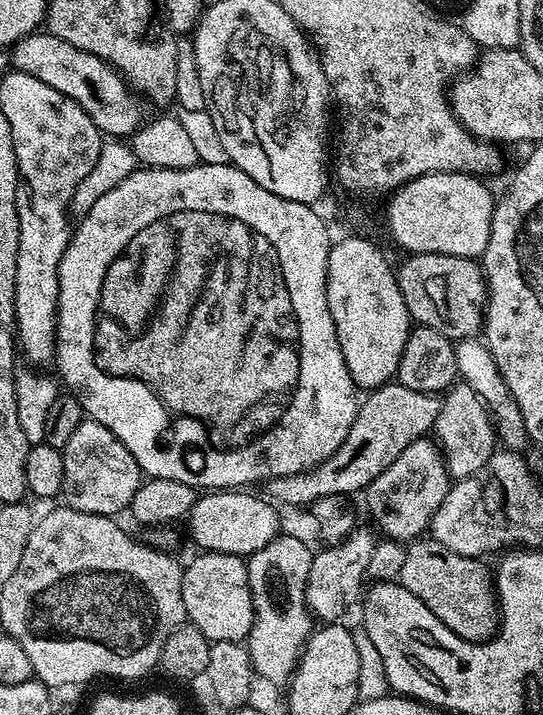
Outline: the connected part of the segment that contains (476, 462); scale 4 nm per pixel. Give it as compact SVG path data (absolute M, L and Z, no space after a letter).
M453 383L452 387L443 393L440 413L434 429L434 439L440 445L440 451L443 452L448 467L448 475L453 481L465 480L468 476L485 471L492 453L497 451L498 437L487 406L468 384Z

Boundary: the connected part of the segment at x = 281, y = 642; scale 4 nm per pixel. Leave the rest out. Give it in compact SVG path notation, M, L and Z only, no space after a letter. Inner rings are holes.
M281 534L246 560L254 610L246 647L252 659L253 673L272 684L284 686L291 681L304 645L314 631L314 617L306 602L306 578L310 574L313 555L309 545Z

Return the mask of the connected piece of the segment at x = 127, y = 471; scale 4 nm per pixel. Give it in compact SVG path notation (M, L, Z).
M85 419L74 430L70 442L62 449L64 454L64 487L62 489L62 500L67 507L74 510L82 510L86 514L98 514L99 516L119 517L119 512L129 507L134 494L140 489L142 473L138 462L98 422Z

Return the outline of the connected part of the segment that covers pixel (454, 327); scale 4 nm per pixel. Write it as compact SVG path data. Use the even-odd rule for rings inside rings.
M418 252L403 257L400 268L395 269L398 290L406 302L406 310L419 327L438 330L446 339L453 342L476 336L484 326L484 309L488 306L488 281L484 278L483 267L475 259L467 256Z

